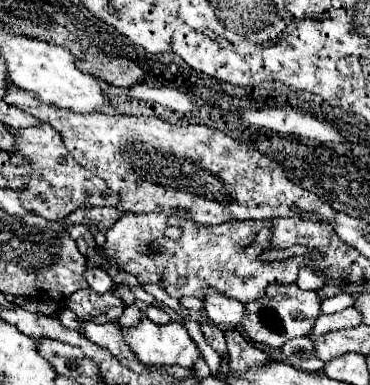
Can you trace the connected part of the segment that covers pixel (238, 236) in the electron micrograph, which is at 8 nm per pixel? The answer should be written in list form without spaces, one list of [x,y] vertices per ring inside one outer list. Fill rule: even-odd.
[[[179,207],[171,211],[153,211],[153,213],[125,211],[113,223],[113,227],[105,231],[107,237],[105,253],[117,259],[117,263],[121,263],[121,267],[125,267],[125,271],[135,275],[141,283],[155,283],[163,287],[169,297],[175,299],[181,297],[205,299],[207,291],[213,289],[223,297],[231,297],[241,303],[251,303],[265,295],[267,285],[297,283],[301,267],[309,267],[317,277],[325,281],[325,287],[317,289],[321,301],[345,293],[343,285],[347,283],[343,279],[333,279],[323,271],[317,271],[317,263],[323,259],[321,251],[317,249],[309,249],[307,255],[293,255],[279,261],[261,259],[265,251],[275,249],[271,243],[271,235],[273,235],[273,223],[269,219],[229,221],[211,227],[211,225],[199,225],[197,221],[193,221],[193,215],[189,215],[185,209]],[[171,217],[177,217],[181,223],[179,225],[181,237],[177,241],[165,235]]]

